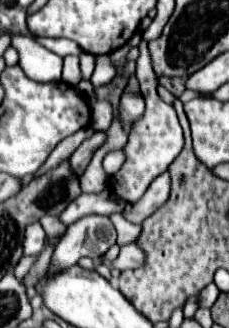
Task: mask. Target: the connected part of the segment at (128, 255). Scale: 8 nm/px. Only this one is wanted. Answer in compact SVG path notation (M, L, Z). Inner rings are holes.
M129 243L121 247L119 257L113 261L113 267L117 267L119 271L125 269L139 269L145 265L145 251L137 245L137 243Z

